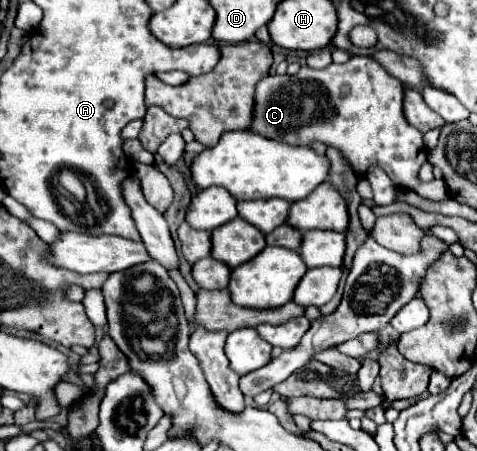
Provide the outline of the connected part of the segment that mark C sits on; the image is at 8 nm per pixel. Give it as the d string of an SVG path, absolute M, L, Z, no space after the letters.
M350 57L344 65L330 63L324 69L312 69L306 65L296 75L268 75L260 79L254 93L252 121L246 129L294 147L310 147L314 141L320 141L326 147L338 149L342 159L352 163L352 171L356 171L358 179L366 179L370 167L380 167L400 189L412 189L430 199L446 199L448 191L442 181L418 183L416 179L418 169L426 163L426 149L422 143L422 133L404 119L402 95L404 85L400 79L388 75L372 57Z

